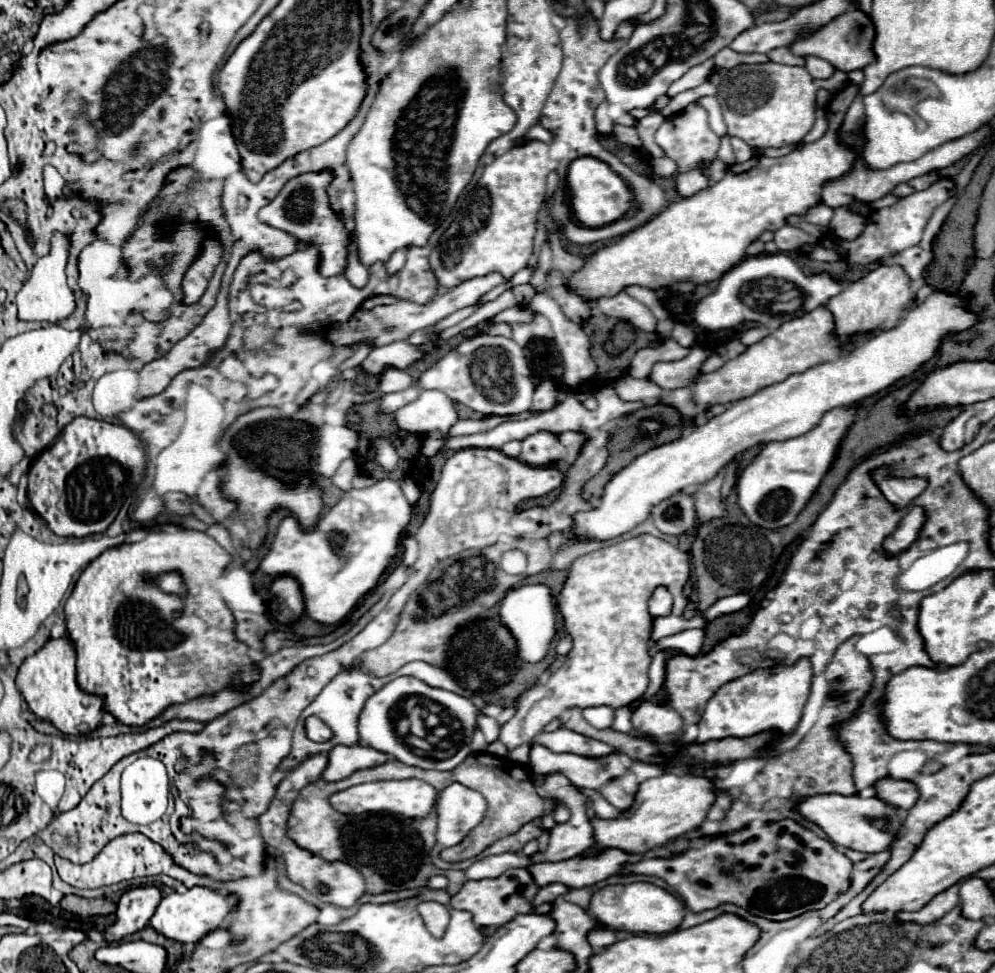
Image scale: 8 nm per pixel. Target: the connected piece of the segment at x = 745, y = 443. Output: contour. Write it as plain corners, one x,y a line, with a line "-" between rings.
931,292
919,306
911,308
895,328
865,340
861,346
833,362
813,366
807,372
793,374
779,384
763,388
753,396
731,404
723,414
691,430
679,440
655,446
635,458
609,480
593,510
577,512
577,516
573,516
573,528
569,528
565,538
573,542
603,542
633,530
649,518
651,510
661,500
687,490
687,484
703,484
715,478
719,470
743,450
753,448
755,444
801,436
815,428
825,412
851,406
885,390
893,382
911,376
921,364
935,356
939,342
947,334
967,330
977,322
979,318
967,310
967,300
957,294

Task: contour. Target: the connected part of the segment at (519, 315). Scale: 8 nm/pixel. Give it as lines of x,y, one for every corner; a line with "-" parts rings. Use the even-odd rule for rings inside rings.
521,306
507,308
507,310
503,310
491,318
493,324
499,324
499,322
531,322
531,320
533,320
533,312
529,308
521,308

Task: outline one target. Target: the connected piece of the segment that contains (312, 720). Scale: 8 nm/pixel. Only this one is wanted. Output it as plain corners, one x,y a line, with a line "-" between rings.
309,716
305,720
305,730
307,730
307,736
309,740
313,742
325,742
331,738
331,730
327,728
327,724
323,720
319,720
317,716

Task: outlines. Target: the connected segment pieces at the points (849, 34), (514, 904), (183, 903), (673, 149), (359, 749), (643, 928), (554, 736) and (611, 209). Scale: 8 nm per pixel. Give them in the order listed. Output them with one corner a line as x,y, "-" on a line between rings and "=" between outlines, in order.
851,8
849,12
837,16
833,22
825,24
817,32
813,32
811,38
807,36
803,40
797,40
797,44
793,44
791,50
797,56
819,56
819,58
831,62
841,72
853,72
853,70
865,68
869,62
875,60
875,54
871,48
873,38
875,38
875,30
873,30
871,18
863,12
859,12
857,8
=
511,868
503,876
493,880
469,880
461,886
461,890
451,898
451,906
455,910
467,910
473,914
473,920
479,928
487,926
505,926
519,914
533,912
533,896
537,894
537,884
529,870
=
193,886
185,894
171,892
171,894
163,896
155,914
149,920
149,926
155,932
159,932
171,940
177,940
177,942
199,942
207,932
221,926
221,922
229,914
229,910
231,908
227,904
227,898
223,898
219,892
201,888
201,886
=
689,104
685,110
689,108
693,108
693,114
683,114
681,118
673,118
671,126
669,126
669,118
665,118
665,122
656,131
655,142
663,148
665,156
677,164
677,174
699,170
701,174
709,176
709,166
717,158
719,136
715,132
709,132
707,122
705,122
705,110
701,106
=
355,744
355,746
335,746
329,752
329,764
323,770
321,778
329,782
343,780
351,776
357,770
363,768
373,768
377,764
387,762
387,756
383,752
377,752
375,748
369,748
365,744
=
633,882
633,884
617,884
605,886
593,894
589,914
605,924
611,930
625,930
631,934
667,934
679,928
685,906
667,890
647,884
647,882
=
557,728
555,732
541,732
535,736
535,742
547,746
553,752
571,752
571,754
579,754
587,758
603,758
615,752
613,746
585,738
567,728
=
577,158
567,172
567,202
573,212
573,220
587,228
599,228
621,220
625,212
633,208
633,190
629,184
613,172
605,162
597,158

